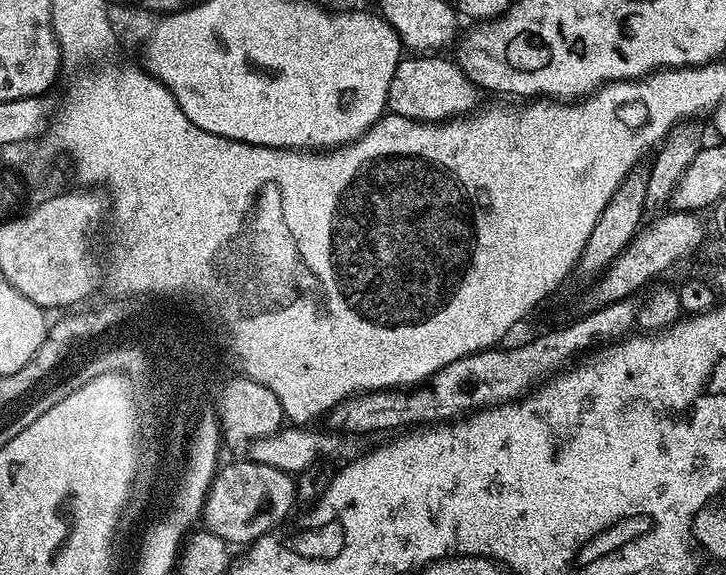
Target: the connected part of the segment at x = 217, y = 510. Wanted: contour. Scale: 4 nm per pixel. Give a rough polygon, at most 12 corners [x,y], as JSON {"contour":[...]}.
{"contour":[[244,458],[225,463],[202,524],[251,546],[296,507],[289,473]]}

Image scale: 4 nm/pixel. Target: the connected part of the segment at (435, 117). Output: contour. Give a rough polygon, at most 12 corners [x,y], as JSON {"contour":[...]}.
{"contour":[[408,54],[387,111],[434,124],[481,107],[455,59]]}

